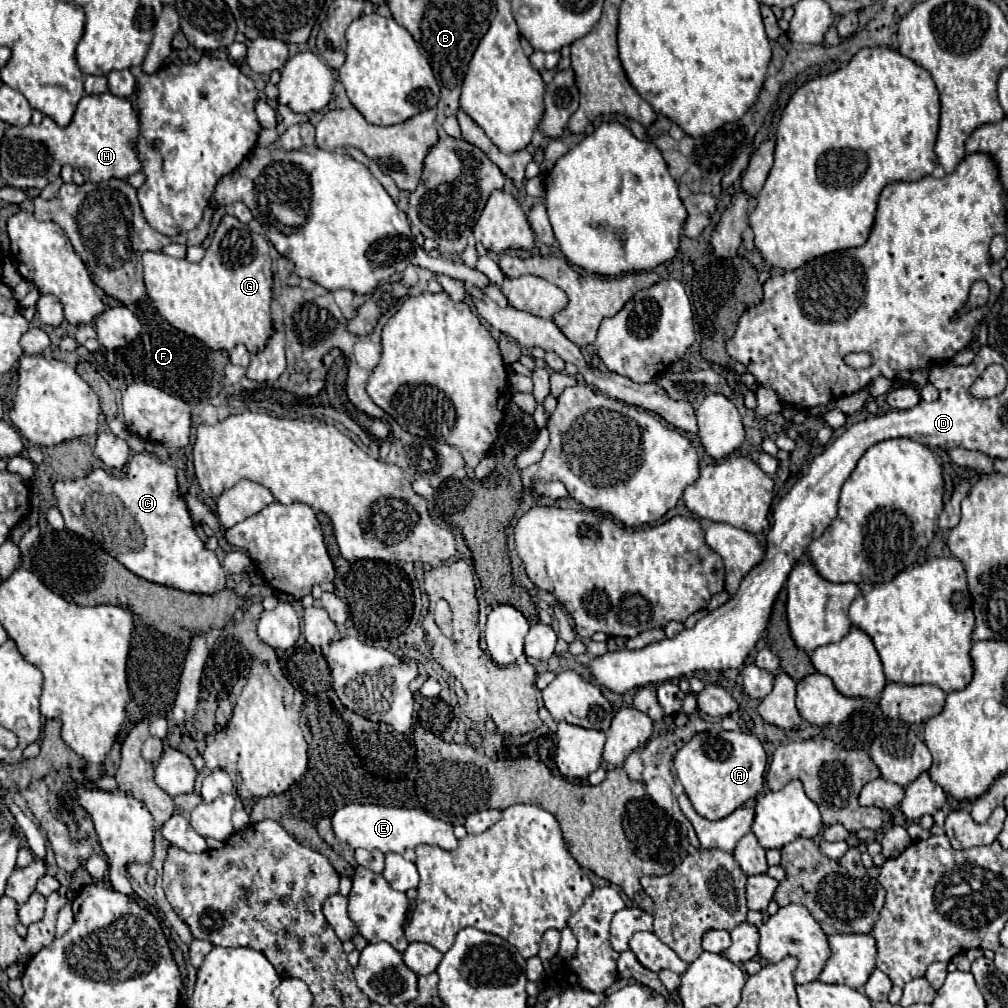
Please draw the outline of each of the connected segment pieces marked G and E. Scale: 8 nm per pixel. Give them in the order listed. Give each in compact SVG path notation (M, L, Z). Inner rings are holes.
M227 213L199 263L175 259L165 253L143 253L143 279L147 295L167 323L197 337L207 347L231 351L233 345L243 343L249 353L259 353L273 335L273 273L269 251L271 245L263 235L253 233L245 223Z
M345 805L337 809L331 817L335 835L349 843L353 849L379 849L383 853L403 853L405 849L415 849L417 845L439 845L441 849L455 849L457 837L453 835L453 825L431 817L423 809L405 807L383 807L383 805Z

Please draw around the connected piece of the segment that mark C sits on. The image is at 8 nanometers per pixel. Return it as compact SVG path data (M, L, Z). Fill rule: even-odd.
M135 453L123 479L95 469L83 479L57 481L53 491L69 531L99 543L131 573L151 583L197 595L213 595L225 589L229 575L243 573L251 565L243 551L227 551L225 559L219 561L205 547L177 489L175 467L171 461L161 461L151 453ZM89 499L91 503L87 503Z

